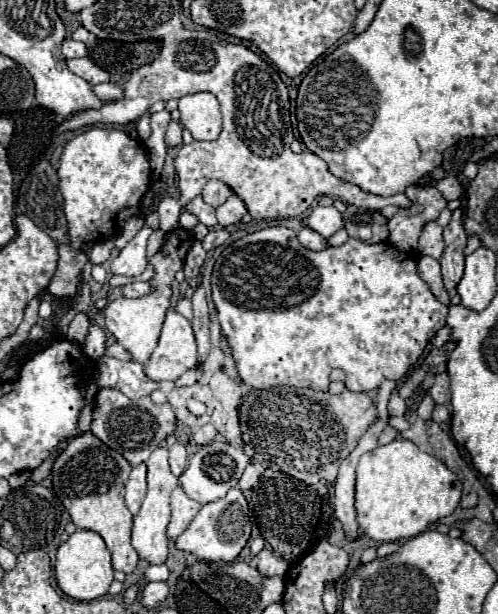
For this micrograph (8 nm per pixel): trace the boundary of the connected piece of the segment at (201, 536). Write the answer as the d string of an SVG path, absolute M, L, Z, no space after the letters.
M238 487L230 489L226 497L214 501L214 503L206 503L198 515L192 519L192 523L188 525L188 529L176 539L176 549L190 553L206 563L232 563L240 551L244 549L244 545L250 539L250 517L248 517L248 503L242 495L242 491Z

